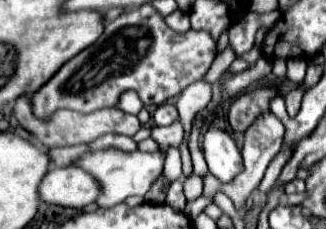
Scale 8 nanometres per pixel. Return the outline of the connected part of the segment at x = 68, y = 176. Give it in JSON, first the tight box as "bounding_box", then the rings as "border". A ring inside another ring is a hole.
{"bounding_box":[39,167,101,209],"border":[[[55,167],[45,175],[39,187],[41,201],[75,209],[83,209],[85,205],[95,203],[99,193],[101,193],[99,181],[95,181],[95,177],[83,171],[81,167],[79,169]]]}

